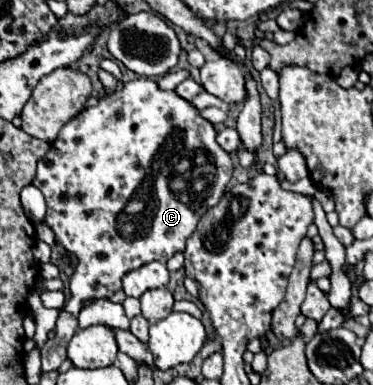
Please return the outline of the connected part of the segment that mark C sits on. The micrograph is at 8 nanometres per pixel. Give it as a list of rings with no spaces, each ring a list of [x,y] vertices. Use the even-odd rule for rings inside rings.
[[[137,78],[137,80],[127,82],[121,90],[105,96],[97,106],[85,108],[71,122],[67,122],[67,126],[63,126],[63,130],[59,132],[57,140],[51,144],[49,152],[37,162],[37,172],[35,172],[35,178],[33,178],[31,184],[35,188],[39,188],[43,192],[43,196],[45,196],[45,200],[47,200],[47,216],[45,216],[45,222],[55,232],[55,240],[71,256],[77,258],[77,264],[75,264],[73,274],[71,274],[71,280],[69,280],[71,298],[65,304],[65,310],[67,312],[71,312],[71,314],[77,316],[79,310],[81,310],[81,306],[83,306],[83,302],[89,302],[89,300],[95,300],[95,298],[109,298],[115,292],[119,292],[121,290],[121,278],[127,272],[131,272],[135,268],[141,268],[143,264],[153,262],[153,260],[159,260],[159,262],[165,264],[173,254],[185,250],[185,242],[195,232],[199,218],[221,200],[221,196],[225,192],[225,186],[227,186],[227,182],[231,180],[231,174],[233,174],[231,158],[217,144],[215,136],[217,136],[217,132],[215,132],[213,124],[209,120],[205,120],[201,116],[201,112],[191,102],[183,100],[175,90],[161,90],[157,86],[157,82],[153,82],[149,78]],[[191,164],[193,164],[193,182],[183,182],[185,180],[183,174],[189,174],[187,168],[191,168]]]

